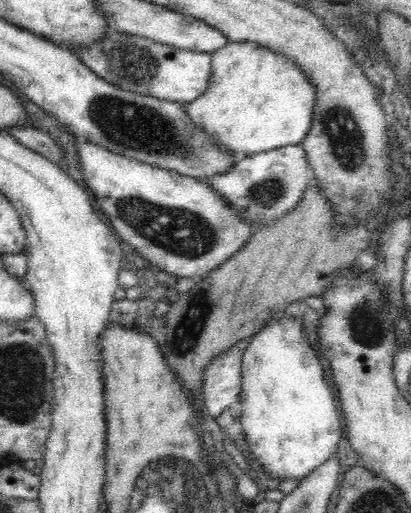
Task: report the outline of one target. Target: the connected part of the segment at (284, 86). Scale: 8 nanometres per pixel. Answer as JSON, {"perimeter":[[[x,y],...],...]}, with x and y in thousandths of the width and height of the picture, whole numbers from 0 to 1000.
{"perimeter":[[[603,82],[555,84],[513,105],[513,142],[506,170],[474,197],[453,199],[450,220],[477,250],[516,265],[521,281],[591,306],[657,294],[698,283],[730,281],[754,251],[754,226],[769,195],[759,158],[710,119],[691,109],[635,96]]]}

